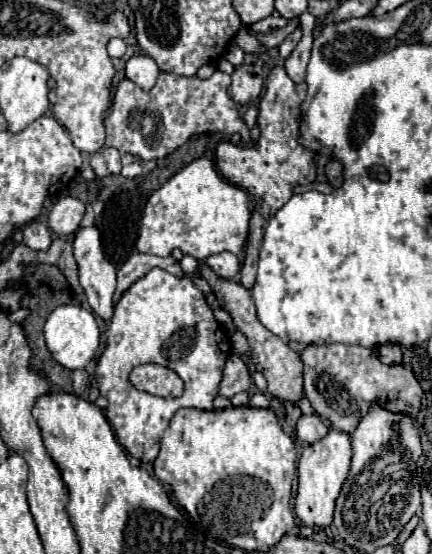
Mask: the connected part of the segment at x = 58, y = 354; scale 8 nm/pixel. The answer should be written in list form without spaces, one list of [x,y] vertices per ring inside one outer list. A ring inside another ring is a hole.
[[[60,305],[46,319],[44,339],[46,339],[48,351],[62,367],[84,369],[92,361],[92,357],[100,345],[100,327],[88,309],[84,309],[80,305]]]

